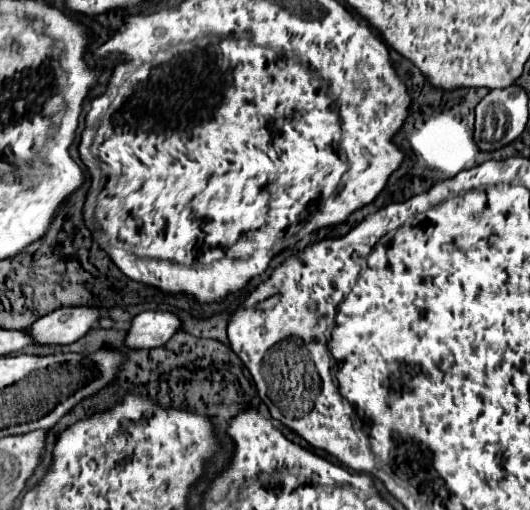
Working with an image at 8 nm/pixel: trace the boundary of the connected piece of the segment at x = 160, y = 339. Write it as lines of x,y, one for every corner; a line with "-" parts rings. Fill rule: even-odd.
167,310
141,312
133,318
125,344
129,348
157,348
163,346
177,330
183,328
183,322
177,314

